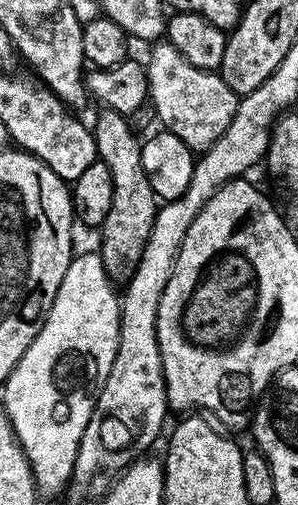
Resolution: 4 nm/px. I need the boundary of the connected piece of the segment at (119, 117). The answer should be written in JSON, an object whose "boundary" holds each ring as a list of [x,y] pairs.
{"boundary":[[[103,108],[93,121],[95,135],[95,152],[98,161],[104,162],[113,176],[113,204],[109,204],[109,216],[105,216],[101,227],[103,233],[103,263],[107,274],[113,280],[127,280],[135,271],[135,265],[141,260],[141,252],[149,240],[153,220],[157,209],[157,199],[145,176],[141,164],[141,138],[135,135],[130,126],[128,115],[118,114]]]}

